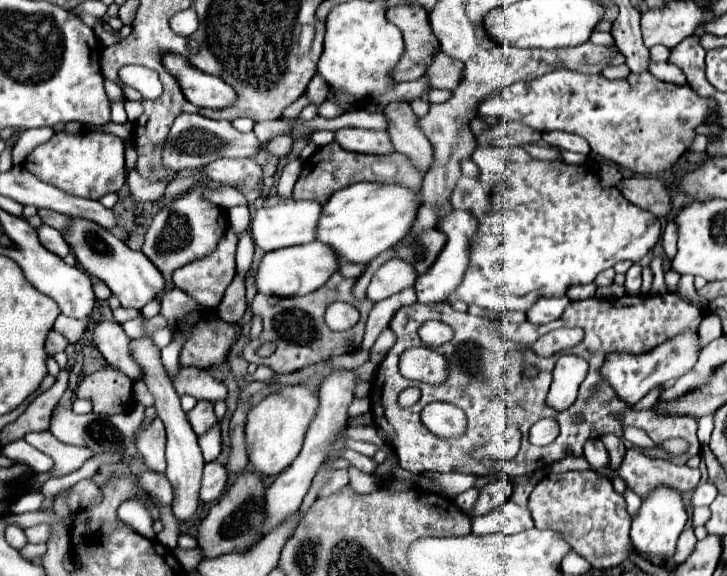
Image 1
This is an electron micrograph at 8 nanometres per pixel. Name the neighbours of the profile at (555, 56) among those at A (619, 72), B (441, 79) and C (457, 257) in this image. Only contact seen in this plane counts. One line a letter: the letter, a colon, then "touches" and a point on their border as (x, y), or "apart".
A: touches (612, 66)
B: touches (460, 82)
C: touches (445, 217)

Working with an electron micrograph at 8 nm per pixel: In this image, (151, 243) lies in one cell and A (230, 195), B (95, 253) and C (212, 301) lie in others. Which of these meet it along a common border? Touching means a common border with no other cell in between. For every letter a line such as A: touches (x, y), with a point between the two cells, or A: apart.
A: touches (211, 201)
B: touches (156, 267)
C: touches (199, 258)

